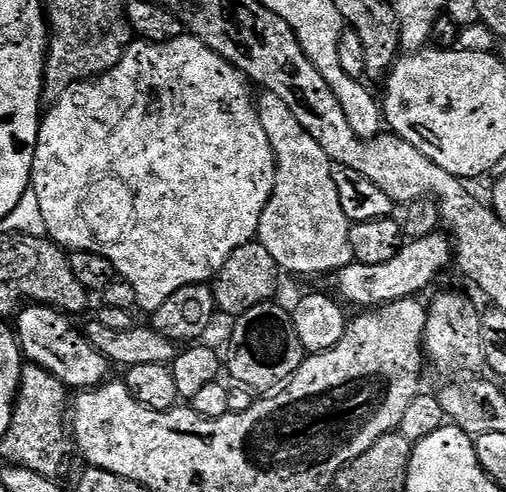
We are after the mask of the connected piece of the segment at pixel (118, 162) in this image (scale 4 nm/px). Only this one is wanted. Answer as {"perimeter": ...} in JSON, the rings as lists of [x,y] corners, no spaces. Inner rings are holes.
{"perimeter":[[[185,33],[165,43],[133,42],[114,69],[84,83],[70,85],[70,89],[66,89],[66,93],[55,100],[51,104],[52,108],[49,111],[47,108],[41,118],[38,145],[34,149],[30,190],[38,193],[42,218],[48,230],[47,238],[69,252],[89,251],[106,257],[106,261],[114,265],[117,276],[132,286],[139,310],[145,313],[157,311],[167,299],[178,293],[178,289],[186,285],[208,283],[215,279],[234,249],[257,238],[256,230],[262,221],[262,209],[266,209],[270,193],[274,193],[274,149],[270,145],[270,137],[266,137],[266,129],[262,129],[260,109],[254,95],[252,99],[253,88],[249,83],[250,80],[233,63],[214,53],[214,49],[207,47],[201,39]]]}

